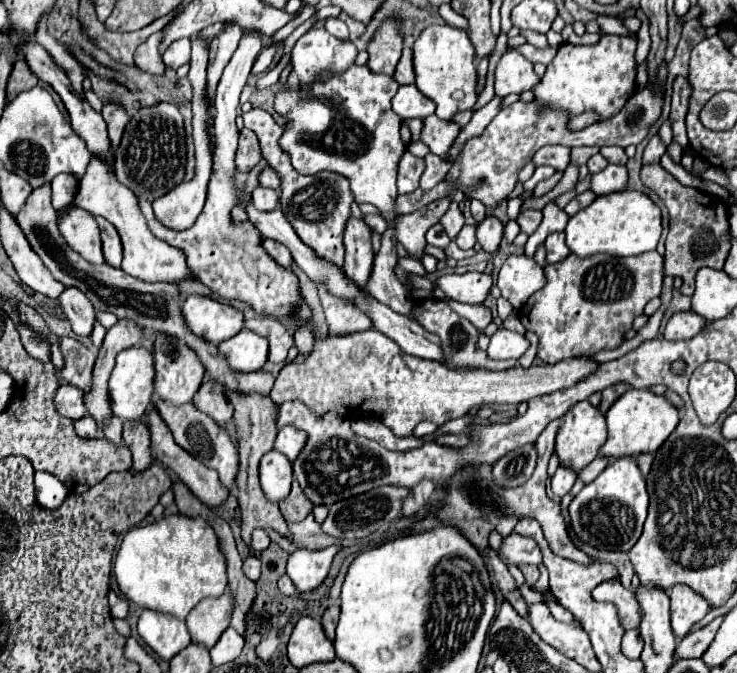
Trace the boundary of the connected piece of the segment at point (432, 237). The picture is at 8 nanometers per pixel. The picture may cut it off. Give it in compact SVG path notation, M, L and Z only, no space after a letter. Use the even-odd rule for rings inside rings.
M435 224L435 226L431 226L425 235L427 244L433 244L433 246L439 246L439 248L445 248L447 244L451 242L449 240L449 236L445 234L445 230L443 230L443 226L441 224Z

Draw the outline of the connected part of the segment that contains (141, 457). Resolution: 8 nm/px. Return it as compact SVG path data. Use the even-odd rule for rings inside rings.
M125 422L123 426L123 444L133 454L133 470L143 472L149 468L155 458L151 454L151 434L141 422Z

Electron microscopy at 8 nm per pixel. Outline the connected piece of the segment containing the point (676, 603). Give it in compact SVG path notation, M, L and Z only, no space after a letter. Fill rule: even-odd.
M675 586L669 594L671 600L671 628L677 638L683 638L693 624L697 624L707 612L709 604L703 596L695 594L687 586Z

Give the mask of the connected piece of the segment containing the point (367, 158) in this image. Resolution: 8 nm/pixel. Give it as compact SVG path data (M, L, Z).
M353 64L353 68L347 68L347 70L341 72L341 74L321 74L321 76L311 84L309 92L303 92L303 90L281 90L281 92L277 92L277 96L275 96L275 112L285 118L285 130L283 130L283 136L281 136L281 140L279 140L279 146L281 146L283 152L289 154L293 168L295 168L299 174L303 174L303 176L313 176L313 174L319 174L319 172L323 172L323 170L333 172L333 174L339 174L339 176L345 176L345 178L349 180L351 192L353 192L353 196L355 196L355 202L357 202L357 204L361 204L361 202L373 204L373 206L381 212L381 216L385 216L385 220L389 220L389 224L393 224L393 220L397 218L397 214L395 214L395 210L393 210L395 198L397 198L397 186L395 186L395 180L397 180L397 162L399 162L399 158L403 156L403 152L407 150L405 142L403 142L401 136L399 136L399 122L401 122L401 118L391 110L391 98L395 96L397 88L399 88L399 84L397 84L391 76L373 74L373 72L369 72L367 66L355 66L355 64Z

